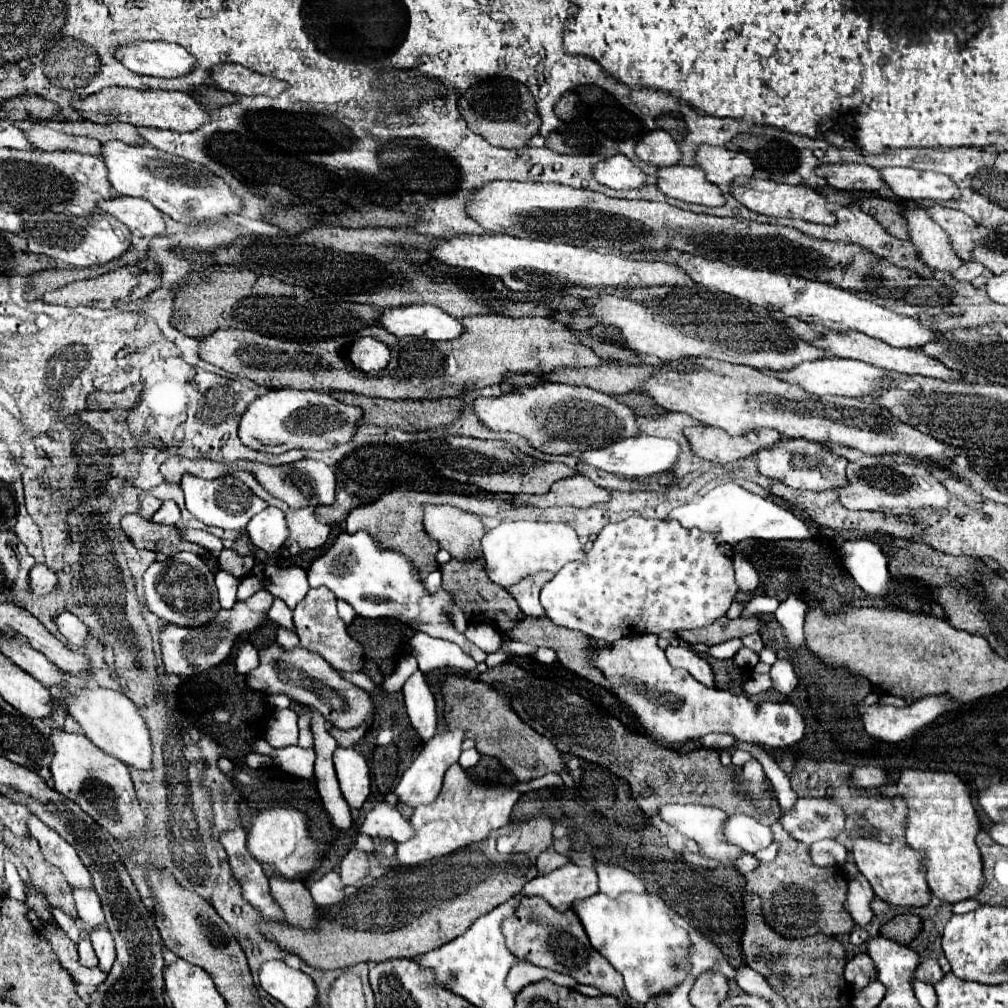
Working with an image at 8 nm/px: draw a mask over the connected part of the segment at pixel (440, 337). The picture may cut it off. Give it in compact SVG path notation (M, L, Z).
M432 305L382 309L378 325L396 337L424 337L428 341L450 341L462 333L462 323L458 319Z

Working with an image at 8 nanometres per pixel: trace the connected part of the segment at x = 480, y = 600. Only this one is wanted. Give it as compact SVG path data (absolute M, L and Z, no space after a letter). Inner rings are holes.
M450 559L450 563L440 567L440 573L442 573L442 585L446 587L446 591L454 593L456 605L462 609L468 623L490 623L494 629L498 629L500 633L506 635L524 617L524 613L520 611L514 597L506 589L494 585L486 577L484 565L480 561L460 563L458 559Z

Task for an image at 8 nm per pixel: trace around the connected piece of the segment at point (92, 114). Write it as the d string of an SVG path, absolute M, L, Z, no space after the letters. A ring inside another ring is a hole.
M110 87L102 89L90 97L76 99L70 103L74 111L80 113L82 119L92 123L130 123L138 127L156 127L156 129L172 129L172 131L190 131L198 129L198 125L210 121L206 109L198 105L188 93L180 91L164 91L164 89L128 89L128 87Z

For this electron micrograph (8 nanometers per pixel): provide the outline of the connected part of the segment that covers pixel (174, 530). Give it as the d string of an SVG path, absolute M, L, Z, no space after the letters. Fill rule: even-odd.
M126 515L120 525L122 525L122 531L128 533L136 549L150 549L166 557L172 557L180 551L192 551L196 555L206 553L206 549L202 549L200 545L184 541L178 527L158 525L154 521L142 519L140 515Z

